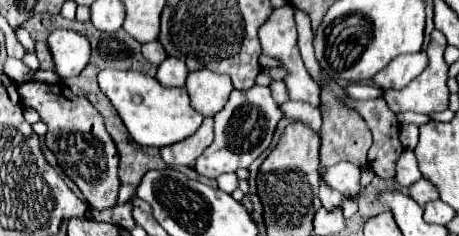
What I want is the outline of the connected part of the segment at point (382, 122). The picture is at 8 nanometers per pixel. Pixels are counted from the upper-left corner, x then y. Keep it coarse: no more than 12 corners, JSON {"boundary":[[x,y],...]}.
{"boundary":[[348,97],[372,130],[370,168],[394,176],[404,152],[400,122],[384,98],[362,102]]}

